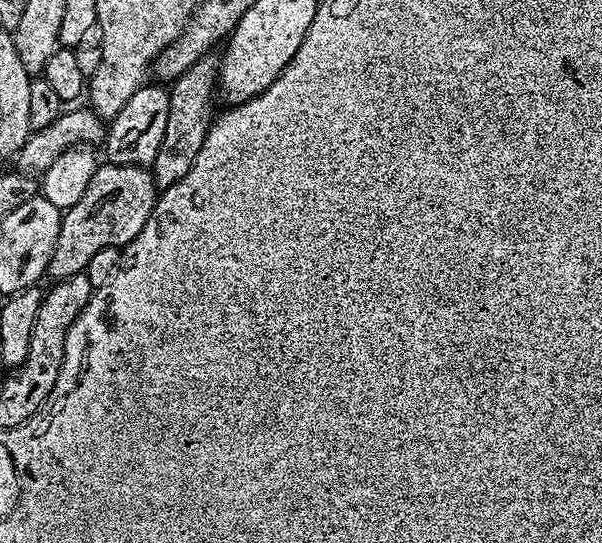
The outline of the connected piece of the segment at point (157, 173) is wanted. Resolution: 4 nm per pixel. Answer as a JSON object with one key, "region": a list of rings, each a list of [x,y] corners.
{"region":[[[211,54],[200,58],[187,72],[183,72],[183,76],[174,79],[169,90],[166,131],[151,167],[153,182],[158,191],[163,191],[178,183],[179,180],[183,180],[187,172],[191,170],[199,149],[203,146],[203,140],[206,139],[206,134],[213,123],[213,94],[215,98],[218,80],[219,62]]]}

